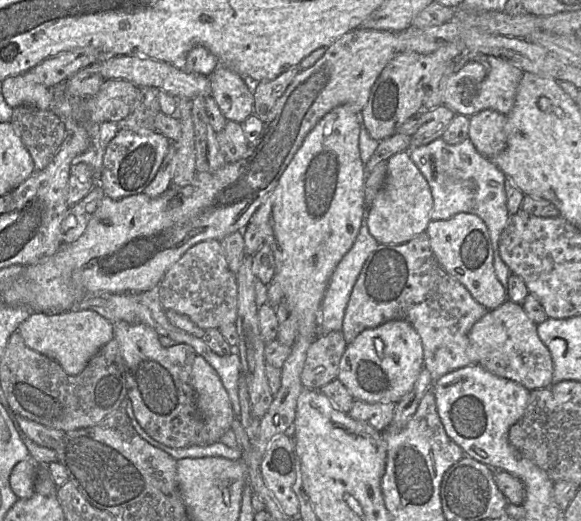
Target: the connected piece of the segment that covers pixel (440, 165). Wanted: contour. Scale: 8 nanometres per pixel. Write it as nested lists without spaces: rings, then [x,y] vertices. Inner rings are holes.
[[[438,138],[427,145],[410,149],[409,154],[412,161],[427,180],[432,193],[433,208],[430,219],[447,220],[461,212],[479,216],[488,228],[492,248],[498,251],[499,258],[501,258],[499,253],[499,239],[510,218],[507,210],[507,196],[505,191],[505,182],[508,177],[505,173],[490,159],[480,154],[470,138],[466,138],[456,145],[447,144],[442,138]]]

